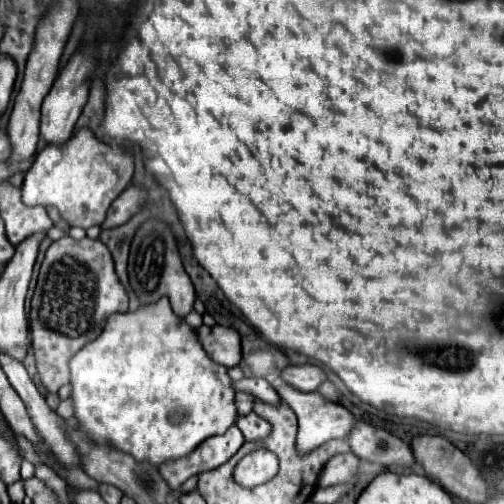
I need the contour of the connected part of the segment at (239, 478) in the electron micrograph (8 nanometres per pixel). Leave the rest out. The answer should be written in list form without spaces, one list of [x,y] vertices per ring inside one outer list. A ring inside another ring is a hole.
[[[257,448],[255,452],[249,452],[243,460],[239,460],[239,466],[235,466],[233,480],[241,486],[259,486],[275,476],[279,468],[277,456],[267,448]]]

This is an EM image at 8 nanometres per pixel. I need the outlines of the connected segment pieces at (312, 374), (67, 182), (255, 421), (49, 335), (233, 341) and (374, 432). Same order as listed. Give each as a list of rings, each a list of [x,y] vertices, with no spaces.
[[[313,364],[287,366],[281,376],[287,384],[291,384],[303,392],[313,392],[319,388],[319,384],[323,384],[327,380],[327,374],[319,366],[313,366]]]
[[[91,128],[77,130],[63,148],[45,146],[33,166],[27,170],[21,192],[23,204],[27,206],[55,206],[63,220],[71,226],[89,228],[101,224],[111,202],[129,186],[133,178],[133,154],[127,150],[125,170],[125,148],[109,146],[95,138]]]
[[[251,412],[247,416],[239,416],[237,418],[237,426],[243,432],[245,440],[259,440],[259,438],[265,438],[271,432],[269,422],[259,418],[255,412]]]
[[[65,236],[49,246],[45,260],[41,264],[39,282],[37,282],[33,300],[31,300],[31,314],[29,314],[31,328],[33,328],[33,348],[35,348],[37,370],[49,392],[57,392],[63,384],[67,384],[71,380],[69,360],[73,358],[73,354],[101,334],[105,320],[111,314],[127,312],[127,302],[129,302],[129,298],[127,298],[123,284],[119,282],[119,278],[115,274],[111,252],[101,240],[91,240],[91,238],[73,240],[71,236]]]
[[[221,324],[201,326],[197,330],[197,334],[199,334],[199,342],[203,344],[203,348],[211,356],[211,360],[215,360],[217,364],[223,364],[227,368],[233,368],[239,364],[241,336],[235,328],[221,326]]]
[[[365,422],[355,424],[355,428],[351,430],[351,436],[347,436],[347,442],[351,446],[351,452],[357,454],[361,460],[379,462],[385,468],[389,468],[391,464],[411,466],[415,462],[409,444]]]

